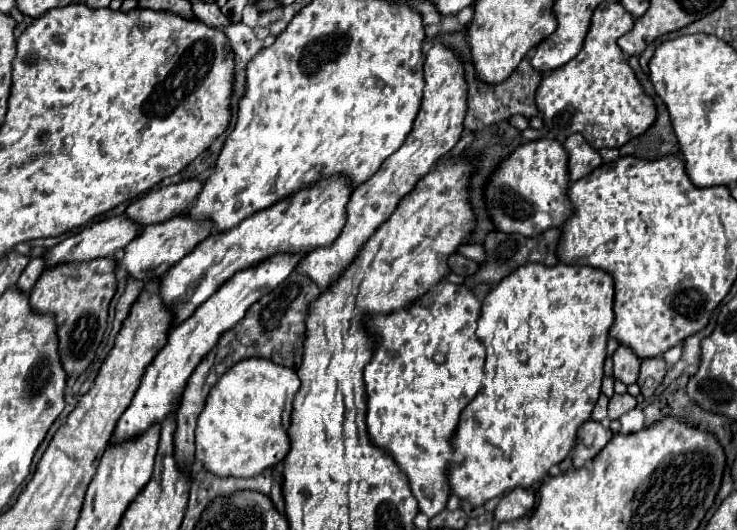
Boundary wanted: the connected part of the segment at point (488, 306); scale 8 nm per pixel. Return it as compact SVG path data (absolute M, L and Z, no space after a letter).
M530 263L530 267L518 267L514 275L502 279L496 289L492 289L486 299L482 301L482 315L478 319L476 337L486 347L486 361L482 367L482 387L478 395L472 399L472 403L462 411L458 429L454 431L450 445L454 447L456 457L452 457L452 463L448 467L448 485L450 493L472 503L472 505L484 505L486 501L494 497L502 497L504 493L516 489L516 487L532 487L534 483L542 481L548 475L548 469L552 465L558 465L574 447L576 431L578 427L590 417L590 411L594 409L594 403L600 395L600 383L602 383L602 365L606 359L606 341L608 341L608 329L612 325L614 313L612 313L612 301L614 301L614 283L612 277L600 269L592 269L588 265L564 265L558 263L554 267L538 267L536 263Z

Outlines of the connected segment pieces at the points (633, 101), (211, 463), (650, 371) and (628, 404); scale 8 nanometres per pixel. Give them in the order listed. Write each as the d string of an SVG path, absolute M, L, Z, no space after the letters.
M600 3L592 13L590 31L580 53L560 69L550 71L540 81L536 91L536 107L550 131L554 131L556 119L556 137L580 133L594 149L618 149L630 139L642 135L654 123L654 101L644 93L634 77L634 71L628 65L628 55L616 45L618 37L628 33L632 25L634 17L624 11L620 3Z
M260 357L242 359L240 363L230 367L230 371L226 371L212 387L206 405L198 417L196 437L200 433L200 453L196 453L196 459L204 465L206 471L218 477L254 477L264 469L274 467L286 457L290 449L288 429L292 421L292 401L298 389L300 379L292 369Z
M654 357L654 359L644 359L640 365L640 375L638 375L638 387L644 399L648 399L656 387L662 383L662 377L666 373L668 365L662 357Z
M628 393L614 395L610 399L610 405L608 405L608 417L610 419L618 419L620 415L624 415L626 411L630 411L634 407L636 407L636 399L632 395L628 395Z

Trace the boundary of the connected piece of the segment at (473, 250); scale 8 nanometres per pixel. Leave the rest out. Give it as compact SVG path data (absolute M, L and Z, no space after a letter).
M466 243L466 245L460 245L458 247L458 253L462 253L462 255L466 255L468 259L474 259L474 261L478 261L478 259L482 259L482 245L478 245L478 243Z

